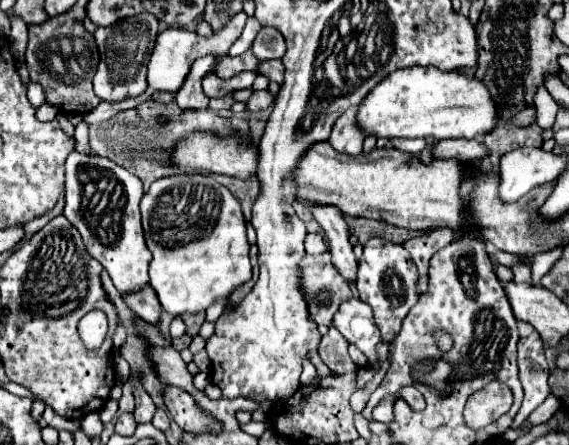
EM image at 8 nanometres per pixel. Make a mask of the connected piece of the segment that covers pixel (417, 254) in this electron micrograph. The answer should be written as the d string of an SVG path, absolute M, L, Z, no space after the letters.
M442 227L436 231L428 231L422 237L414 237L410 241L406 241L404 247L410 253L414 265L418 267L418 295L422 295L428 287L428 263L430 263L430 259L442 247L452 243L452 239L454 239L454 233L448 227Z

